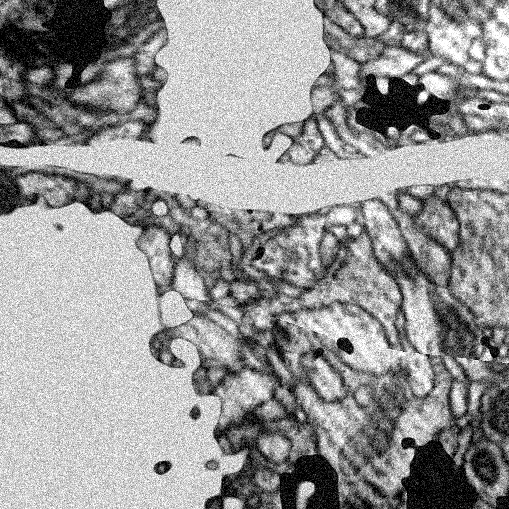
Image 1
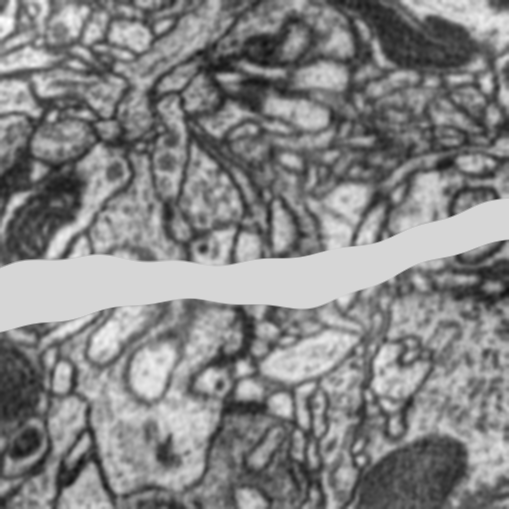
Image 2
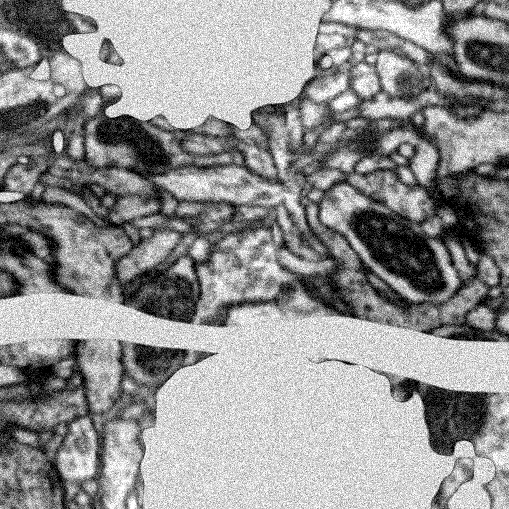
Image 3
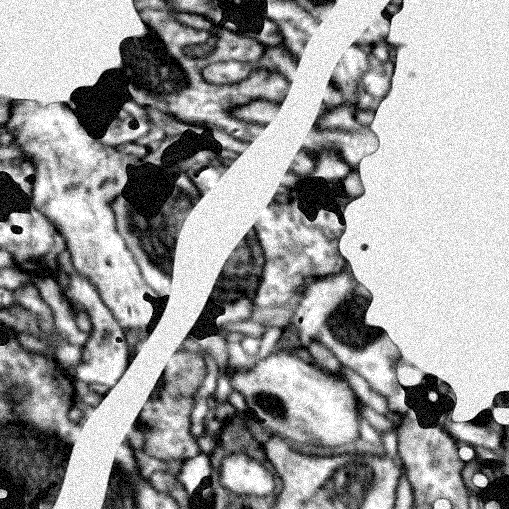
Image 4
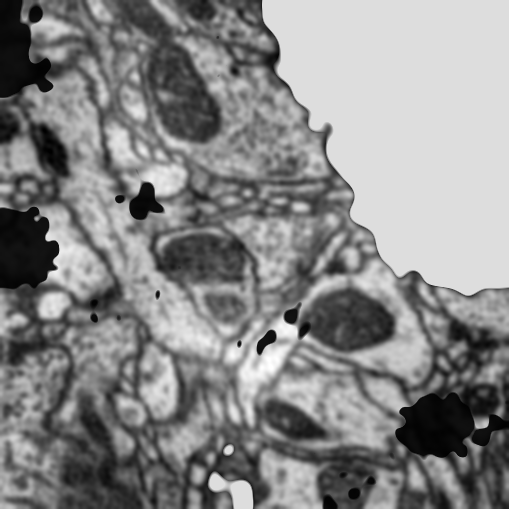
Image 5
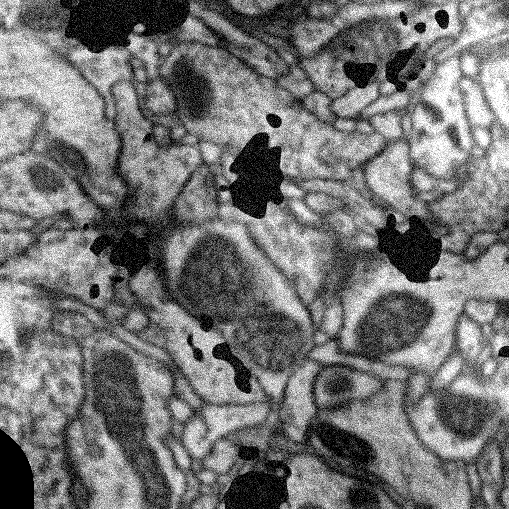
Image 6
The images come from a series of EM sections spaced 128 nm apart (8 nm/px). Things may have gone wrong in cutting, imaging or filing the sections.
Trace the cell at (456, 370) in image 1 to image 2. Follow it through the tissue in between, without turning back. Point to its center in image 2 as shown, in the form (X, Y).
(49, 358)

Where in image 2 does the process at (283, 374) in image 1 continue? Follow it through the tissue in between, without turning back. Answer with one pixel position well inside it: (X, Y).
(216, 381)

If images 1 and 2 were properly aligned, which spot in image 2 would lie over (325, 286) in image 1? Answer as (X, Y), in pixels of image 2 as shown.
(163, 227)

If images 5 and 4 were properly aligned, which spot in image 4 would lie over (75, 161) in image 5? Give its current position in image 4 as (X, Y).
(34, 123)

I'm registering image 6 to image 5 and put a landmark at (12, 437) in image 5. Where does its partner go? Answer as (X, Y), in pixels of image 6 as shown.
(44, 458)

